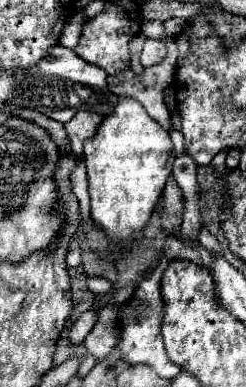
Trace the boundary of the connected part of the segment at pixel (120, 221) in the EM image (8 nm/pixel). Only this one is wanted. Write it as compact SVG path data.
M118 97L114 109L102 119L94 137L86 139L82 161L86 163L94 223L98 223L108 237L130 241L134 231L144 229L162 197L172 173L174 145L168 131L162 129L138 101L132 97Z

